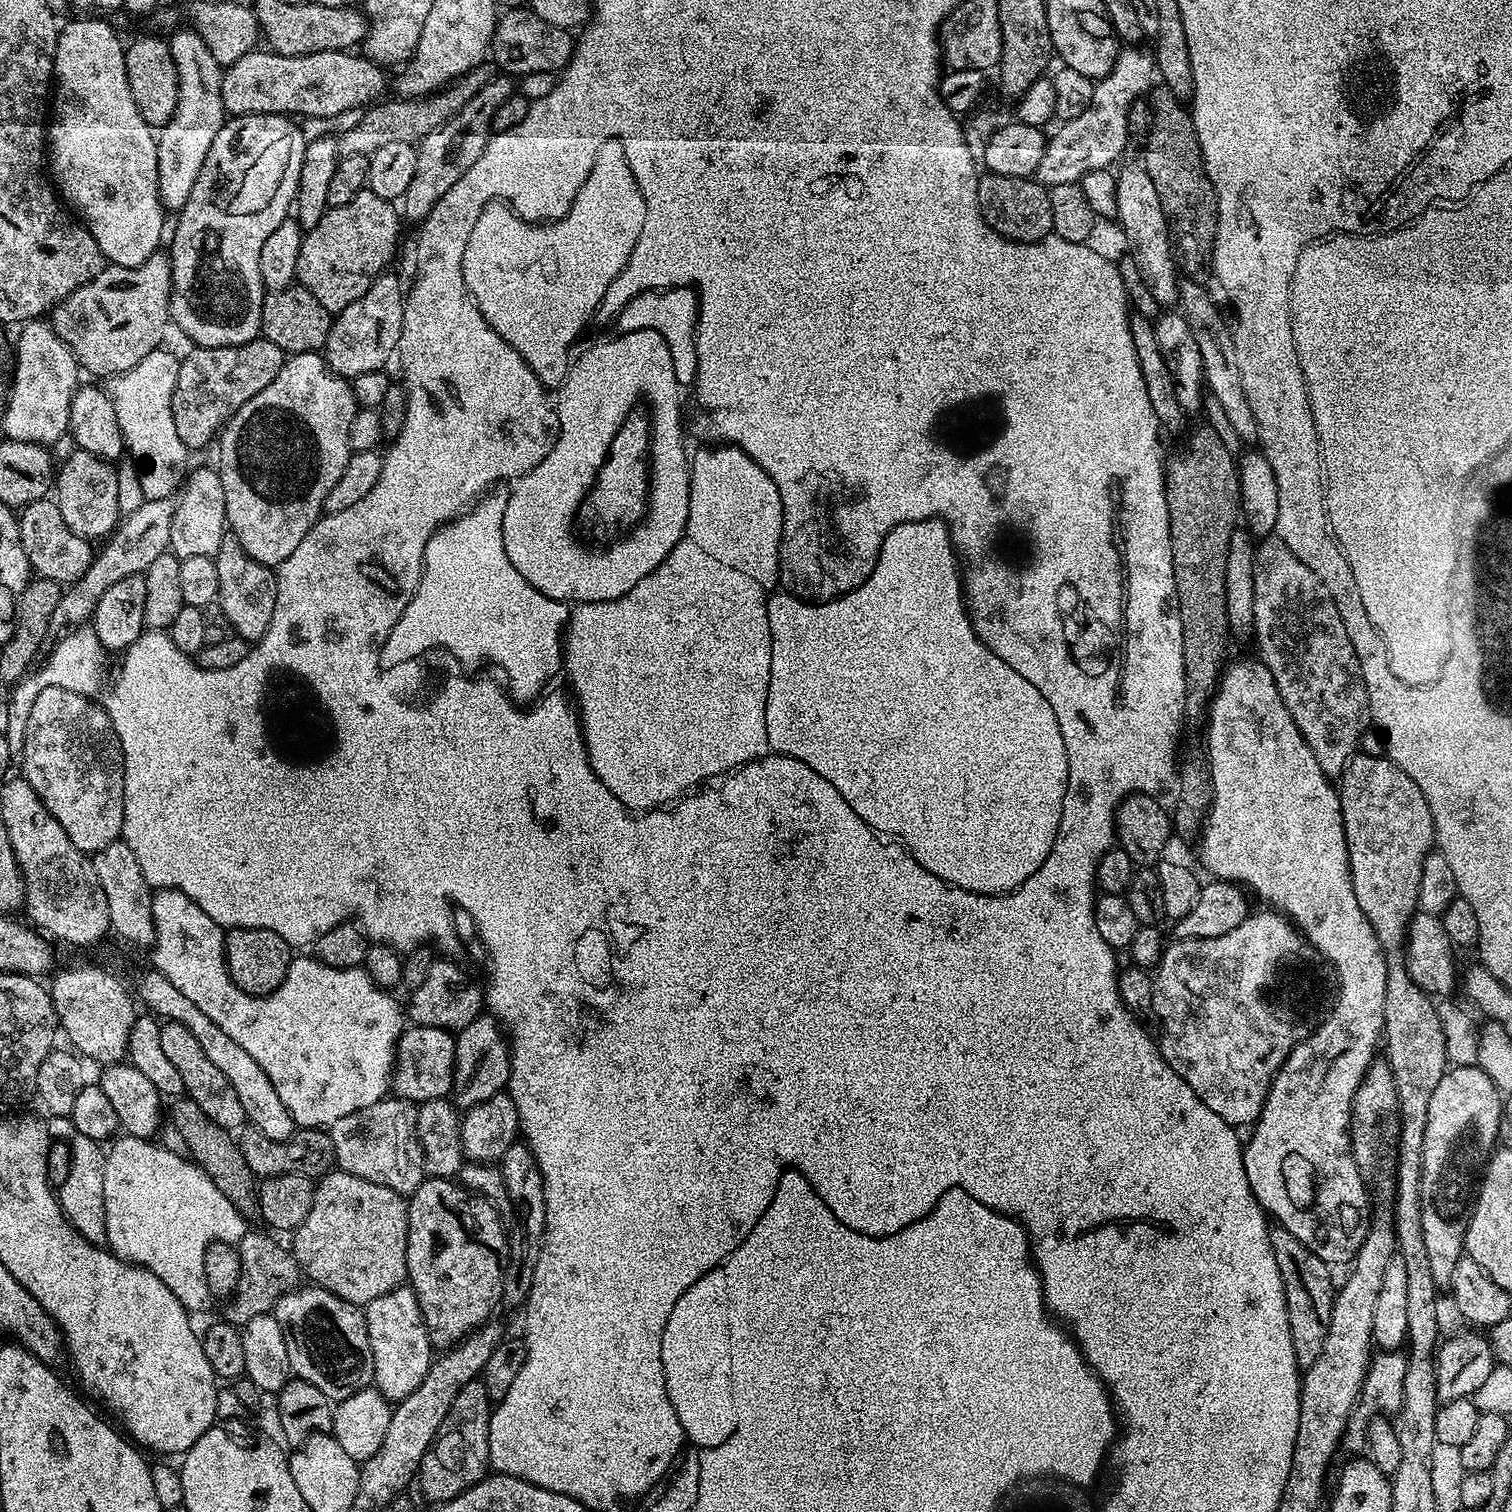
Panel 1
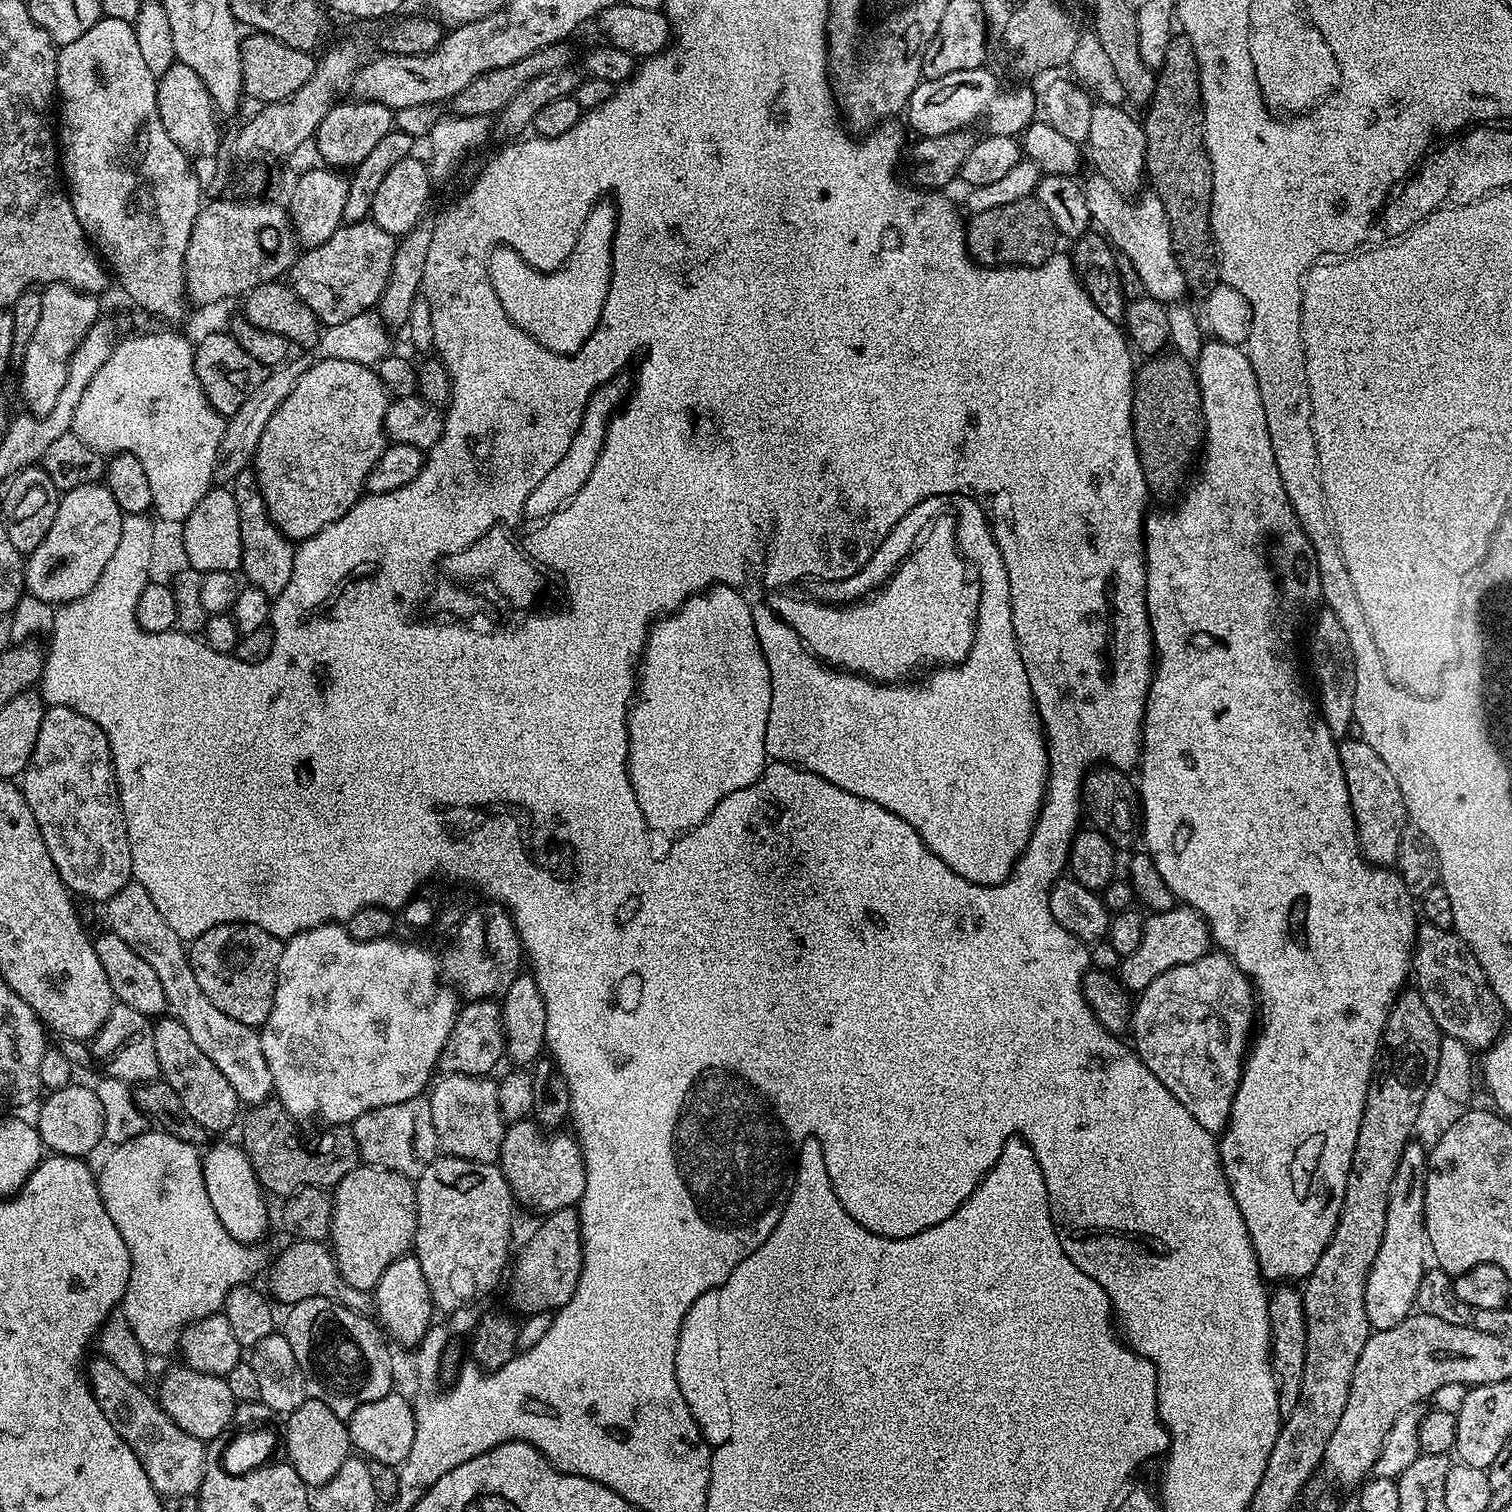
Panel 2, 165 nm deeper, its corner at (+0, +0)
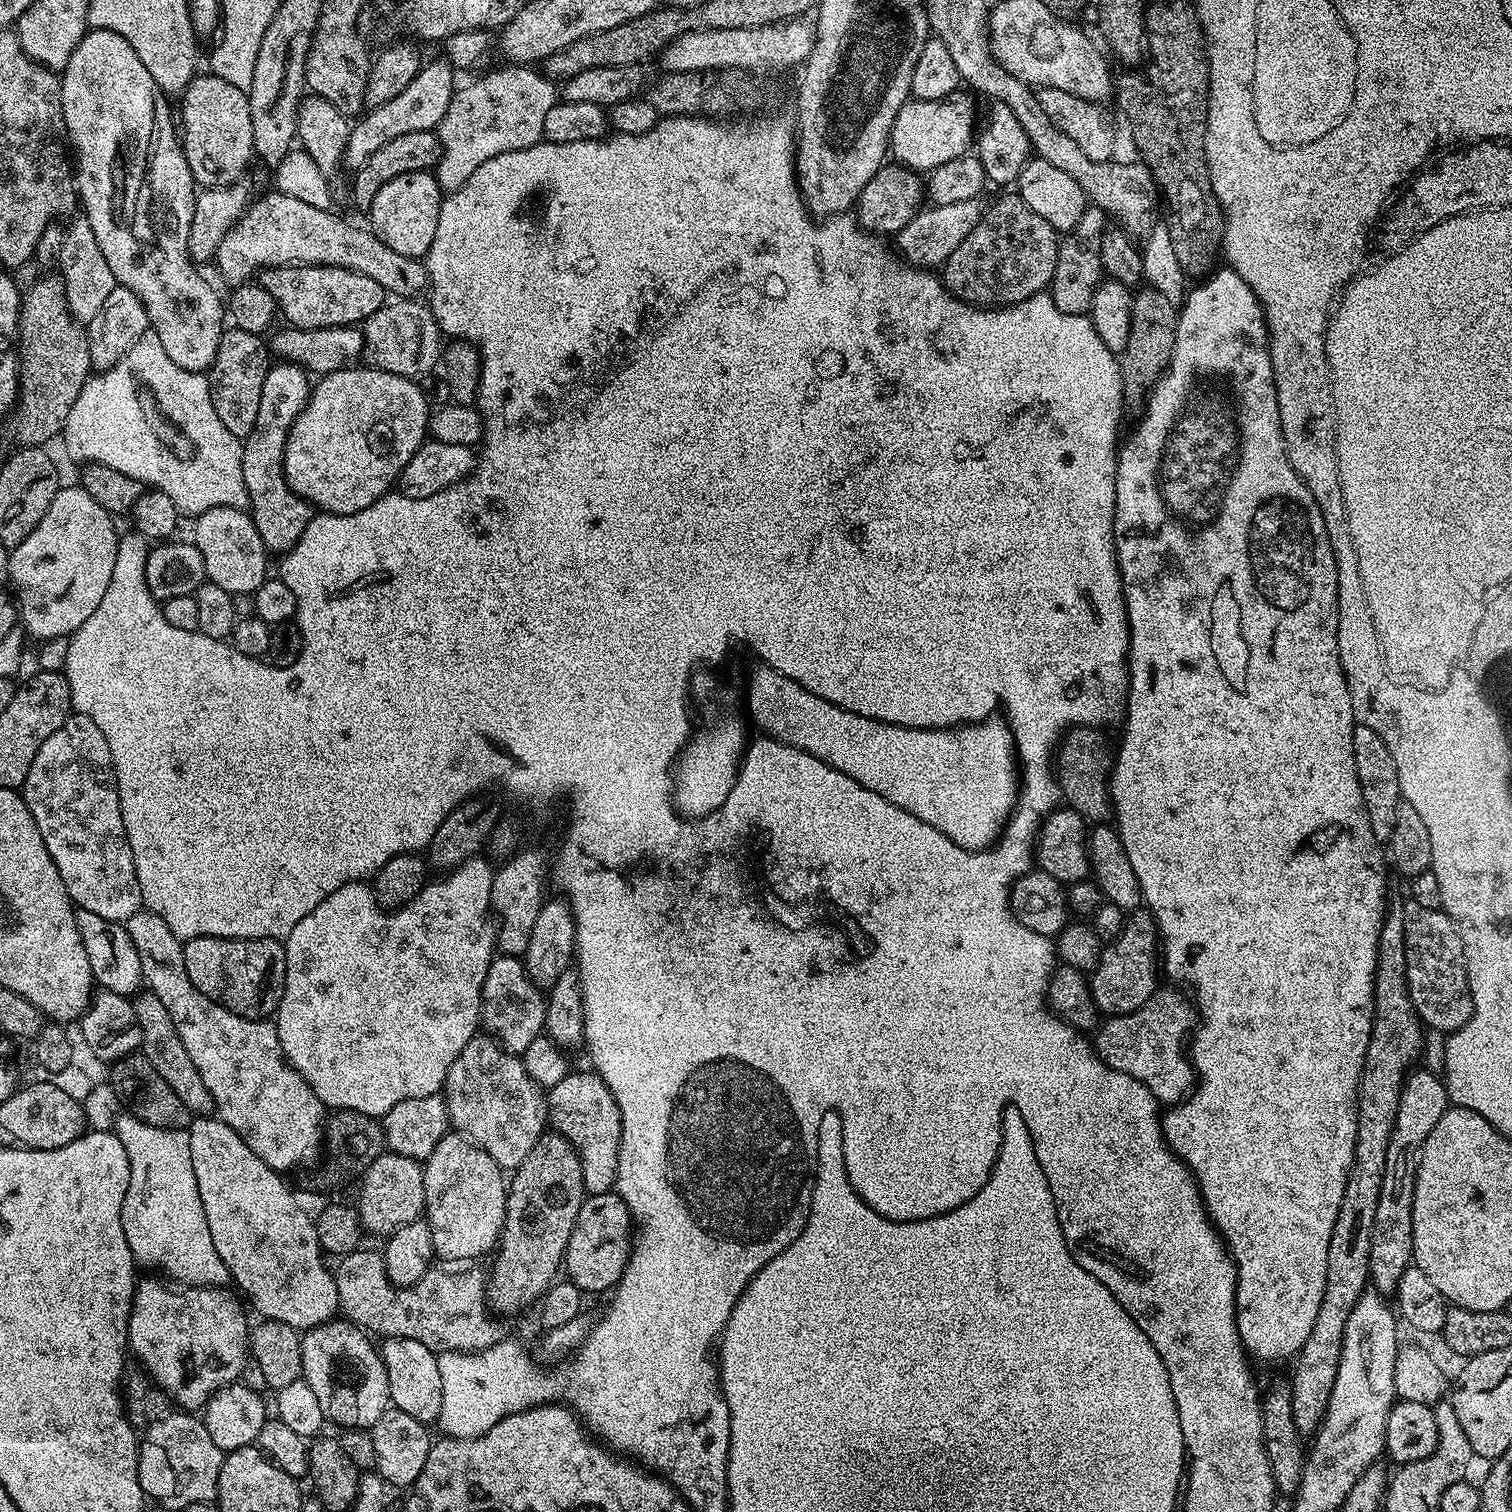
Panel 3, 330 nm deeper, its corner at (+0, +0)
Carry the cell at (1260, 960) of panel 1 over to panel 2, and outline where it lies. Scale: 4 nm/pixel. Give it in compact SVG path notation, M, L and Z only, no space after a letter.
M1209 950L1194 962L1166 970L1139 993L1132 1010L1131 1043L1150 1074L1194 1114L1194 1119L1205 1130L1220 1134L1232 1112L1232 1095L1257 1016L1258 997L1248 975L1226 952Z

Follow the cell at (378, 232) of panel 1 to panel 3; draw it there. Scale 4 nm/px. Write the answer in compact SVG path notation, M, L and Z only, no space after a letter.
M290 264L292 272L284 272L284 276L265 276L259 273L258 282L274 298L281 317L288 319L293 328L342 328L356 326L372 316L378 309L385 307L386 293L374 278L366 278L360 272L351 272L331 264Z

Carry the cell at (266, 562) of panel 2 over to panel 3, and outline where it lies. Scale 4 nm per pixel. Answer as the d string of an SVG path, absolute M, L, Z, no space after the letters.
M276 362L269 367L266 374L266 382L262 382L262 398L258 401L258 418L254 422L254 430L250 430L250 434L243 437L242 440L242 482L246 482L246 494L248 495L248 508L250 509L250 515L254 526L258 530L258 534L262 538L265 548L272 554L283 554L289 552L298 542L298 538L302 538L302 530L306 530L306 526L314 519L314 509L311 504L307 504L304 499L298 494L294 494L294 490L290 490L290 486L286 482L284 477L284 451L286 450L286 438L290 434L290 430L294 426L294 422L298 418L298 414L302 414L302 410L306 406L308 401L308 393L310 391L310 379L309 373L305 369L301 368L298 364L289 364L287 362Z

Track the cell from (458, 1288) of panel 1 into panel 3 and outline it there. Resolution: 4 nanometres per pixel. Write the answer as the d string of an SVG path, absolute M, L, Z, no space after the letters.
M446 1134L438 1142L438 1146L434 1146L434 1154L430 1154L427 1160L423 1161L424 1169L424 1216L430 1226L430 1234L432 1235L432 1251L437 1257L440 1256L444 1260L472 1260L468 1262L476 1262L479 1256L484 1256L493 1251L499 1245L500 1232L504 1229L504 1219L506 1218L506 1202L508 1201L508 1184L506 1183L506 1172L497 1166L494 1158L490 1158L490 1154L486 1154L479 1146L473 1144L471 1140L467 1140L465 1136L459 1134Z

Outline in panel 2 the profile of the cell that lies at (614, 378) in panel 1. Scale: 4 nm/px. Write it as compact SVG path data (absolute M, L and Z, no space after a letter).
M616 382L601 384L593 392L587 407L584 408L574 438L568 441L566 454L558 461L558 466L554 466L554 470L550 470L550 474L546 474L546 478L542 478L542 482L538 482L538 486L534 486L534 490L530 490L530 498L526 498L524 503L523 515L525 517L547 518L576 496L578 490L586 482L586 478L590 476L590 470L594 468L600 457L600 450L604 445L604 435L608 432L608 422L612 419L621 402L622 396L620 400L620 388Z

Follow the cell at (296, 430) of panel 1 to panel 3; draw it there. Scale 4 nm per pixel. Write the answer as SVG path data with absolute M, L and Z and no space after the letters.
M363 366L339 368L320 376L308 393L308 401L298 414L290 434L286 438L284 451L284 477L298 494L311 504L313 509L324 514L345 516L358 510L366 510L378 498L389 495L400 479L400 472L414 458L429 435L429 397L419 388L415 379L390 374L381 368Z

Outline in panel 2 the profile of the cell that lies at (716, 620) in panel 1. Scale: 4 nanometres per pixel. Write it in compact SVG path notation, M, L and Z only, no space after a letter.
M713 584L711 588L688 597L675 612L659 617L648 630L648 640L644 643L644 654L638 665L634 703L628 709L628 741L632 752L632 780L636 780L636 792L640 792L640 808L644 808L644 816L648 816L656 828L688 828L688 824L696 824L696 820L700 820L700 816L704 816L704 812L708 812L724 792L732 792L732 788L748 784L748 780L760 772L760 759L768 756L766 724L770 718L770 666L766 666L760 655L758 638L754 634L752 605L740 590L730 584Z

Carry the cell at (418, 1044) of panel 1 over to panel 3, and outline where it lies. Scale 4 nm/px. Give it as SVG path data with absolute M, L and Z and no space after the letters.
M500 954L493 959L482 986L482 1024L500 1047L523 1054L526 1046L544 1032L547 1005L545 993L528 978L521 957Z

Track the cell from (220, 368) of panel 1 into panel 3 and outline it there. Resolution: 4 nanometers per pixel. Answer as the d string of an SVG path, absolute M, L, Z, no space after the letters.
M229 327L218 342L218 354L207 373L214 414L218 414L222 426L226 426L230 434L241 438L254 430L254 422L258 418L258 401L262 398L262 382L266 382L270 367L270 348L264 339L261 333Z

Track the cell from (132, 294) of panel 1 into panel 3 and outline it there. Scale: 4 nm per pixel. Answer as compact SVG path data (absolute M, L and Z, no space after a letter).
M270 190L264 200L253 199L244 209L243 216L236 221L236 225L222 238L214 257L214 265L220 271L224 280L229 280L229 285L235 286L248 281L265 268L282 267L290 264L331 264L338 268L345 268L351 272L360 272L366 278L374 278L378 286L384 288L385 293L396 298L416 298L419 292L429 287L428 265L423 259L398 254L398 250L390 250L386 242L376 237L376 233L367 227L359 228L340 216L335 216L335 211L318 209L302 202L299 198L290 197L277 190Z

